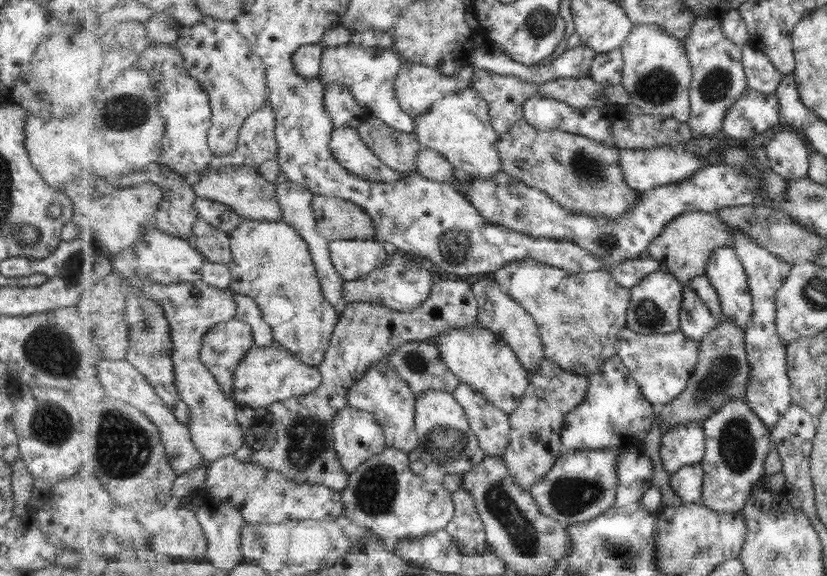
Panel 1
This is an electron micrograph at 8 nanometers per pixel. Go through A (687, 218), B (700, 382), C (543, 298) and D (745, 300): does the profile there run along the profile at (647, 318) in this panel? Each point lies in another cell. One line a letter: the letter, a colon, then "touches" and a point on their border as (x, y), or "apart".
A: touches (676, 277)
B: apart
C: touches (628, 308)
D: apart

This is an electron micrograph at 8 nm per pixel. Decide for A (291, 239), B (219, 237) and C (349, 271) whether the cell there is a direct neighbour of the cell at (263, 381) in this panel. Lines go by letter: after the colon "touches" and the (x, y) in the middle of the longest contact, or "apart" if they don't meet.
A: touches (296, 357)
B: apart
C: apart

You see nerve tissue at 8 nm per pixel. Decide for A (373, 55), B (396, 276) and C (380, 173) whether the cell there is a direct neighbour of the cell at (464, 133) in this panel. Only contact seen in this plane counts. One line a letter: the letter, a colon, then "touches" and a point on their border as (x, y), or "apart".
A: touches (415, 125)
B: apart
C: apart

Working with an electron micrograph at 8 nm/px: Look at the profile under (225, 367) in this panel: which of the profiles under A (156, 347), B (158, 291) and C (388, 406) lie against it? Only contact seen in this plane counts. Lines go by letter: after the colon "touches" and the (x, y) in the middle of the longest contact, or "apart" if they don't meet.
A: apart
B: touches (207, 366)
C: apart

